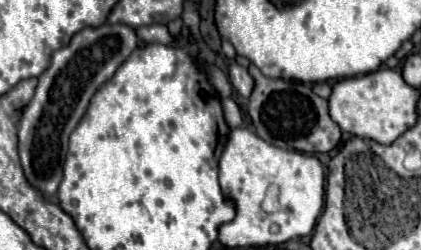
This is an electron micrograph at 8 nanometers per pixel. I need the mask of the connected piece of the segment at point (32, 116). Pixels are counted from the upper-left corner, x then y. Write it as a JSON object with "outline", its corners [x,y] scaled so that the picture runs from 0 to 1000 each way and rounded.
{"outline":[[[252,92],[228,116],[195,116],[195,132],[181,132],[157,188],[138,196],[138,212],[124,220],[119,268],[90,308],[95,332],[86,348],[86,372],[81,372],[76,404],[67,412],[67,428],[57,436],[52,476],[43,492],[43,612],[48,612],[48,652],[52,652],[67,740],[90,756],[109,796],[133,780],[138,740],[147,724],[147,676],[152,676],[157,580],[162,580],[166,532],[181,516],[185,484],[200,468],[223,372],[271,300],[280,260],[290,260],[290,244],[299,244],[299,228],[309,228],[309,212],[323,196],[323,180],[328,180],[328,148],[323,148],[318,116],[304,100]]]}

